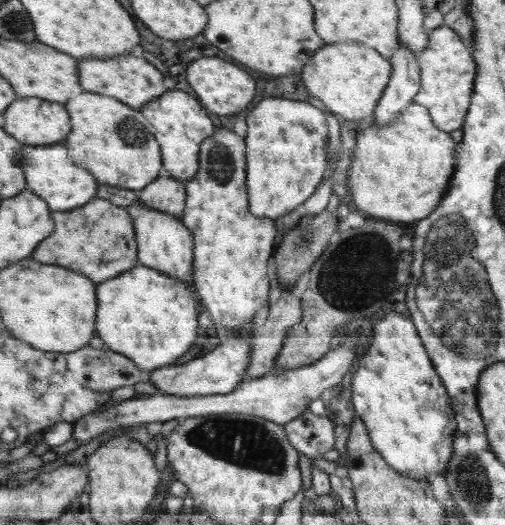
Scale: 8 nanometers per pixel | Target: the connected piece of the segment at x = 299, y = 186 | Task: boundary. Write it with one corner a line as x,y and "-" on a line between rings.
263,99
246,119
247,193
252,214
277,219
315,193
327,169
327,123
325,115
308,101

